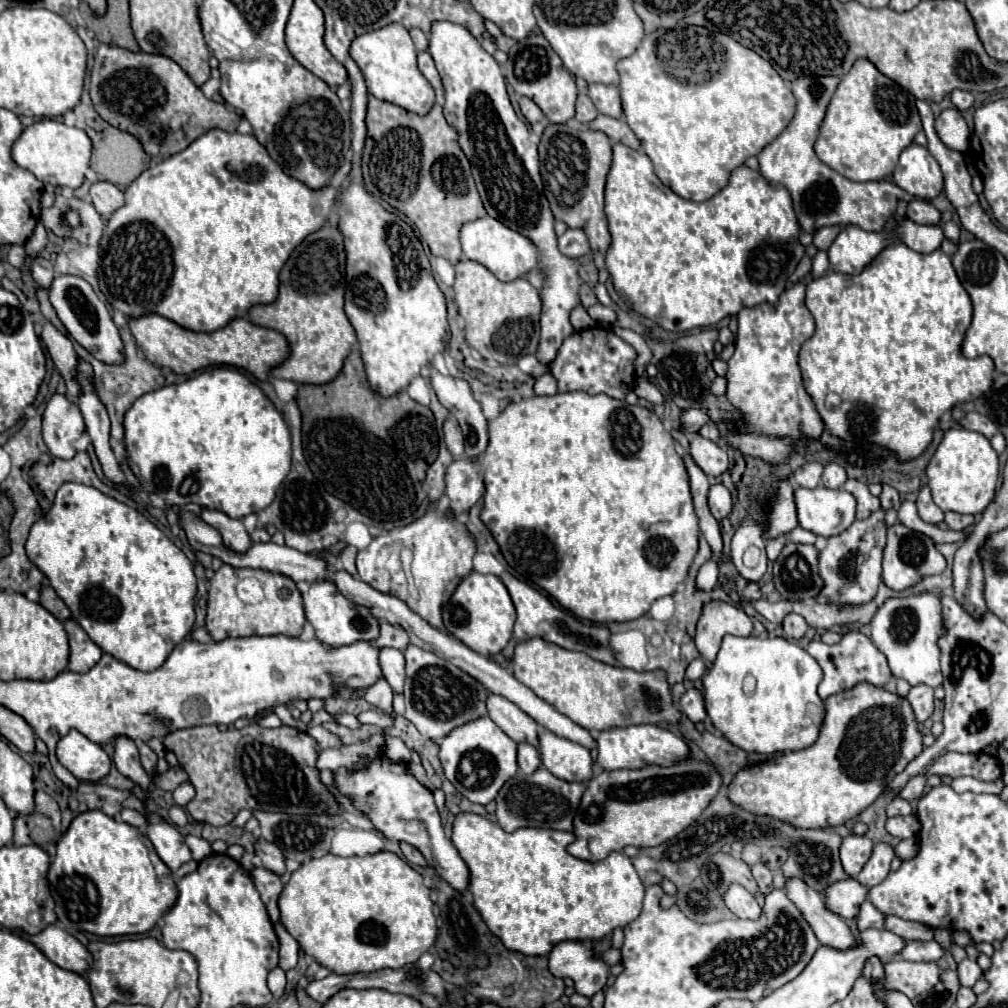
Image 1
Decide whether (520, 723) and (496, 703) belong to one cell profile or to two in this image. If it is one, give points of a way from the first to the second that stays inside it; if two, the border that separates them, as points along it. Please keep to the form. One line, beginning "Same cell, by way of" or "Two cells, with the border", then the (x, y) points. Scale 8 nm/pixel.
Same cell, by way of (514, 713)

